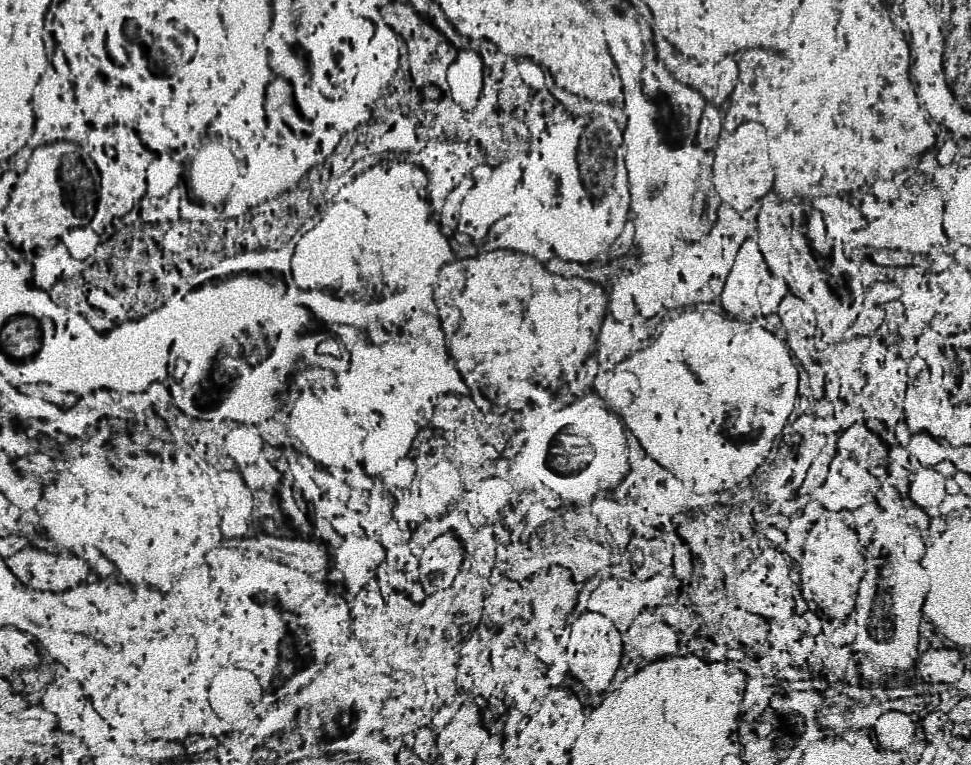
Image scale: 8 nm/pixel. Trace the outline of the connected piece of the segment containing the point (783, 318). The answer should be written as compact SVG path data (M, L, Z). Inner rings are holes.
M787 293L779 301L775 313L779 321L783 323L783 327L787 329L787 333L791 335L791 339L799 341L799 339L807 339L815 335L815 315L793 293Z

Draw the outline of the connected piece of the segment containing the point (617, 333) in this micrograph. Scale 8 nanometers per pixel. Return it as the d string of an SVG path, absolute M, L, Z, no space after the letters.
M605 319L601 325L599 345L595 351L595 361L599 365L601 373L611 371L627 353L629 337L625 333L625 327L615 323L613 319Z

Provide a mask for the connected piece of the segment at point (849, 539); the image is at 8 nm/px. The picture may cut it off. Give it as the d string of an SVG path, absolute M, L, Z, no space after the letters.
M829 513L815 523L801 549L803 557L799 561L799 569L805 601L817 611L819 617L847 617L855 607L859 579L865 571L865 551L859 543L857 533L837 515Z

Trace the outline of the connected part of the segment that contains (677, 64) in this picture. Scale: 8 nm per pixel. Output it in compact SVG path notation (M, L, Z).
M655 37L655 53L657 53L657 57L665 63L665 67L669 69L669 73L677 79L677 81L681 81L681 83L685 83L687 87L691 87L691 89L695 89L707 103L713 103L713 105L719 105L719 103L723 103L725 99L727 99L727 95L729 95L729 91L731 91L731 87L735 85L735 75L739 75L739 67L737 67L737 61L733 59L733 57L729 57L729 55L725 55L725 57L721 57L721 59L717 59L717 61L695 61L693 57L687 57L687 55L683 55L681 51L677 51L671 43L667 43L663 37Z

